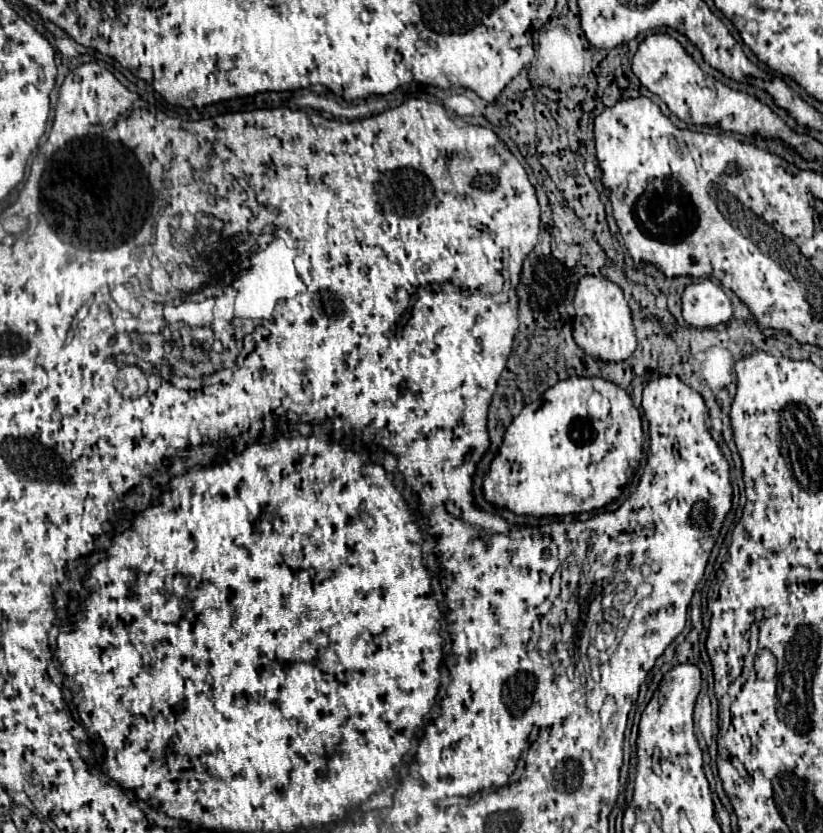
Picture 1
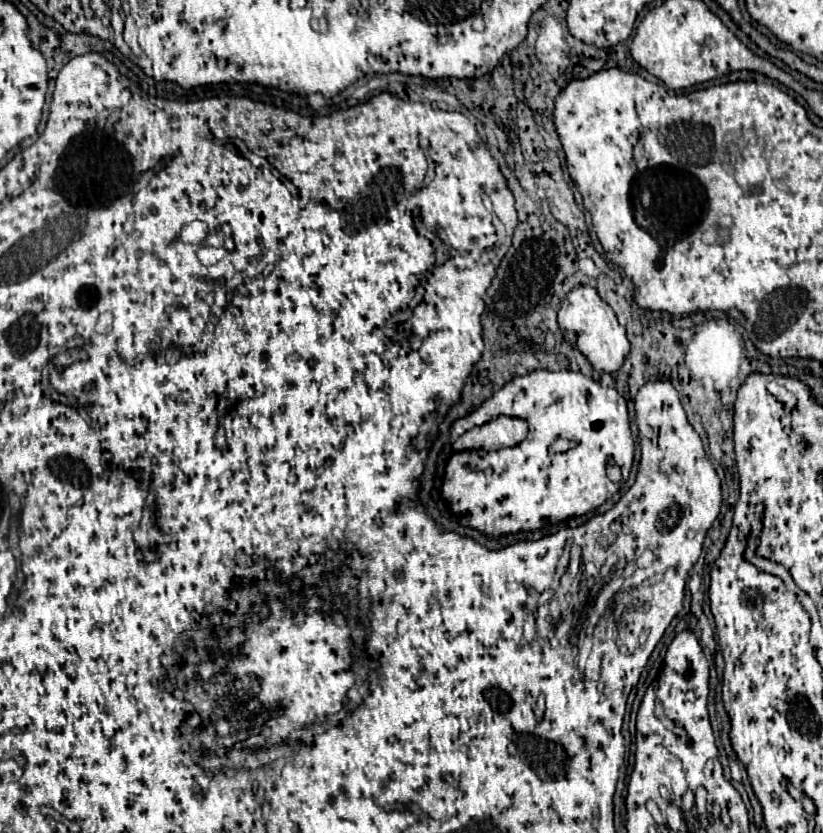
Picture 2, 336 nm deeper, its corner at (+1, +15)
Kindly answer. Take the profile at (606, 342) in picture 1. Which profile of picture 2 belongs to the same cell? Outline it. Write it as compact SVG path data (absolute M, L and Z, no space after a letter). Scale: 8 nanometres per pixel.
M576 286L574 290L570 290L558 310L558 324L564 334L564 340L576 346L596 370L616 372L630 352L626 328L618 324L614 310L600 298L596 288L592 286Z

